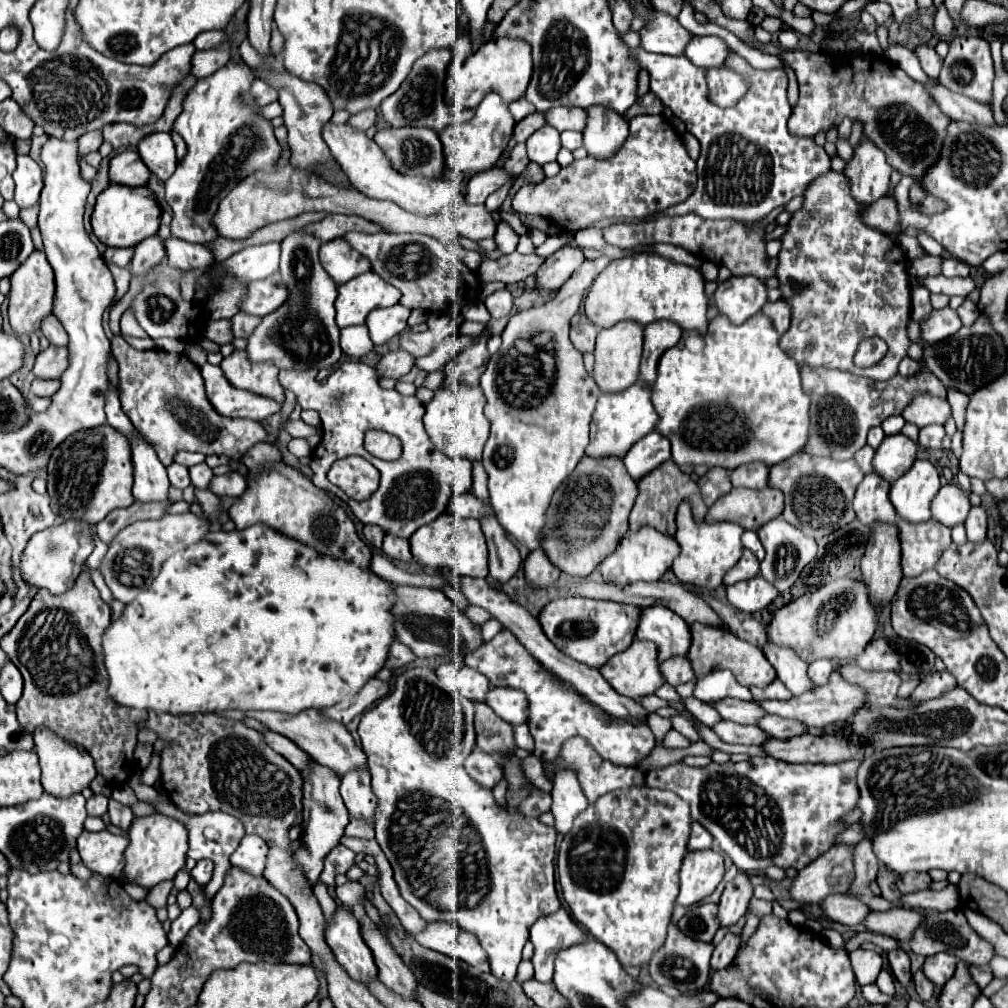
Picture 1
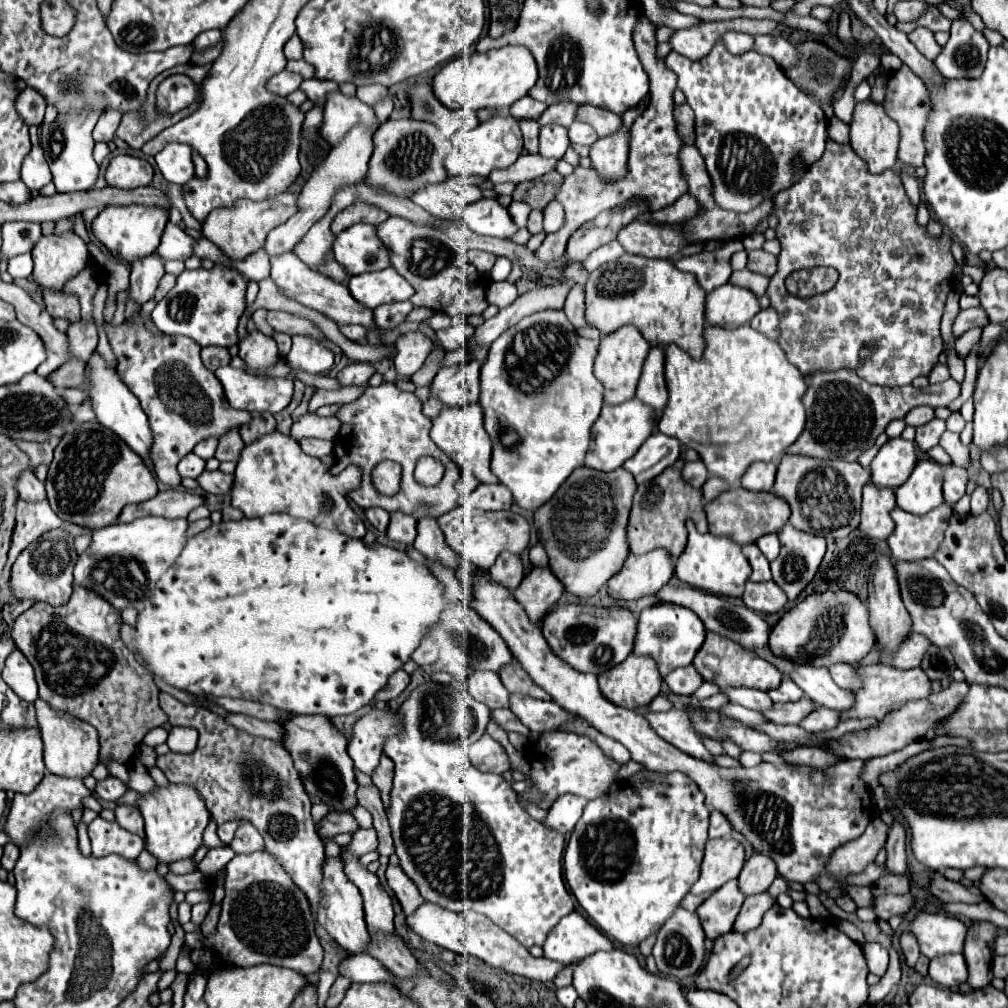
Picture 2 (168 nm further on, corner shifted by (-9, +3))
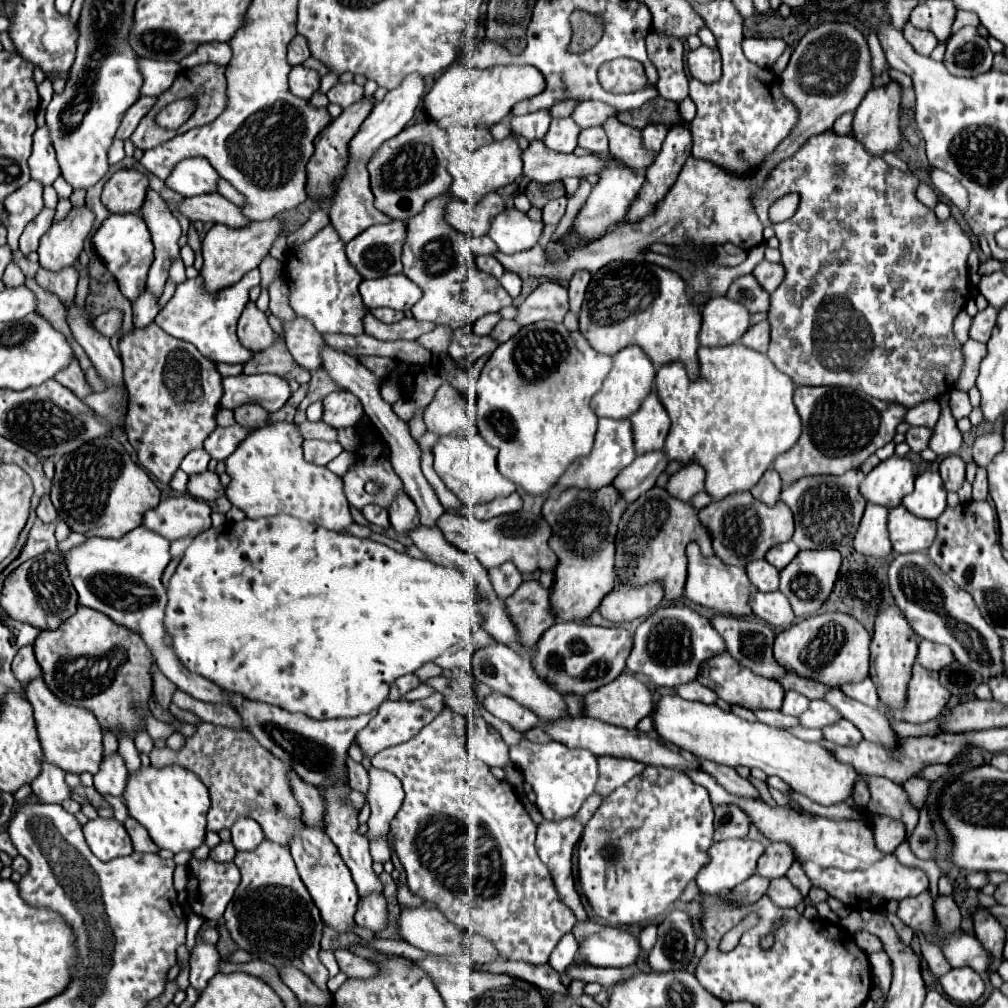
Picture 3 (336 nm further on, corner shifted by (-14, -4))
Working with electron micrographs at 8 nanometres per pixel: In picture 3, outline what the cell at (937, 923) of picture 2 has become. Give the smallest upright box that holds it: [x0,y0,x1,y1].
[944,935,990,973]

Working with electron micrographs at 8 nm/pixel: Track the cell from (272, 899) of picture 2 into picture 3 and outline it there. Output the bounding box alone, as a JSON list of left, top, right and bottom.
[224,839,328,991]

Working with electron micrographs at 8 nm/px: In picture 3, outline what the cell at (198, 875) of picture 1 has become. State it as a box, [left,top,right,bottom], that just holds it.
[210,841,236,863]

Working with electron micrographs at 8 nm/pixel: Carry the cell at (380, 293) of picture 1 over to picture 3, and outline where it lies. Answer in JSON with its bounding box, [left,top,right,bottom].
[360,275,422,311]

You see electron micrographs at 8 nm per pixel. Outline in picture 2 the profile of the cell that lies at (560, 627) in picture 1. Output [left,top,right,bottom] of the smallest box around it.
[541,604,637,674]

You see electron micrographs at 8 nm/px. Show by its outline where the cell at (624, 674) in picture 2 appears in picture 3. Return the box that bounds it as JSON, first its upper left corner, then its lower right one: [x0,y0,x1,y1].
[584,673,654,729]

